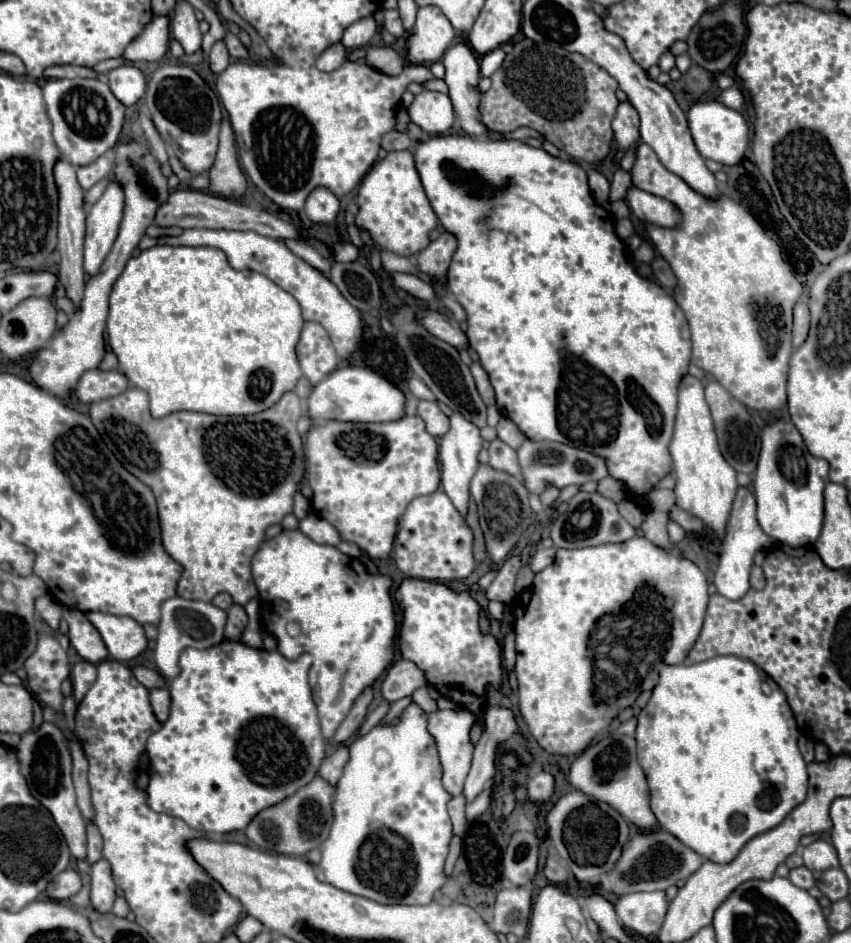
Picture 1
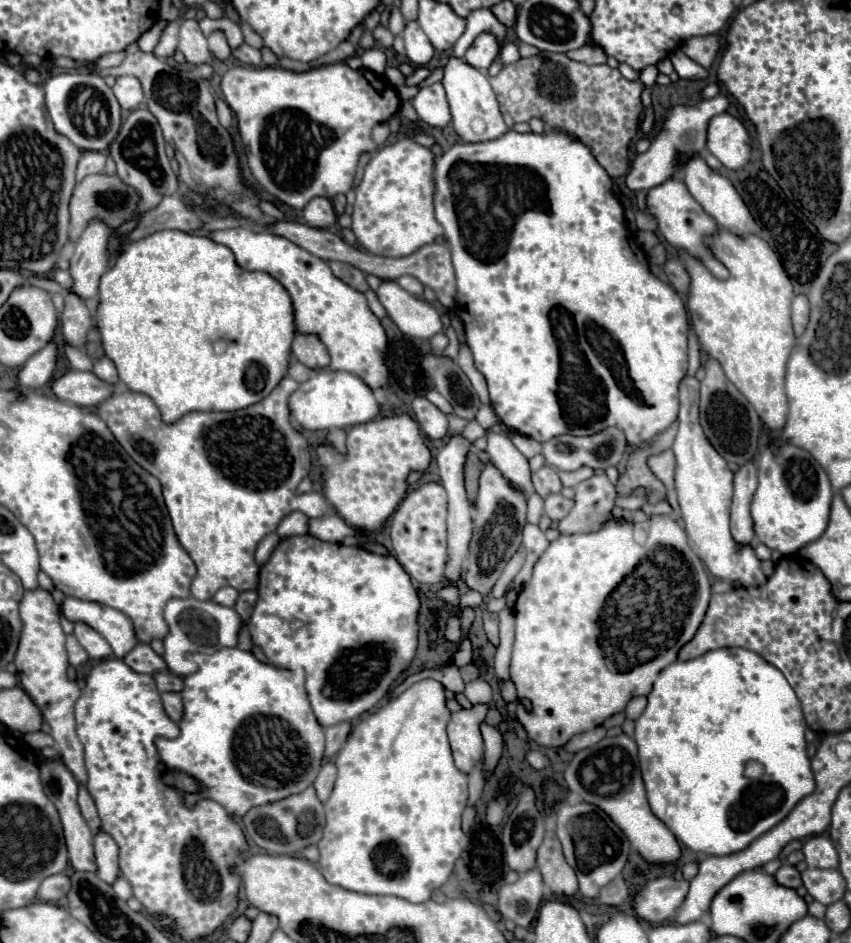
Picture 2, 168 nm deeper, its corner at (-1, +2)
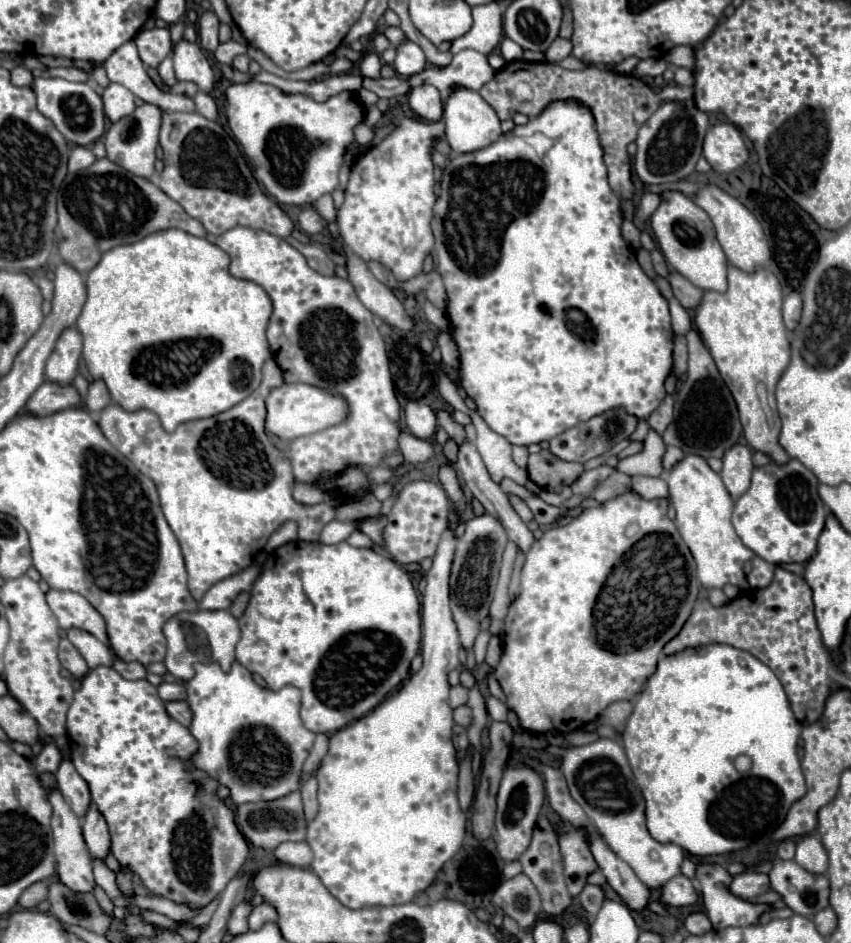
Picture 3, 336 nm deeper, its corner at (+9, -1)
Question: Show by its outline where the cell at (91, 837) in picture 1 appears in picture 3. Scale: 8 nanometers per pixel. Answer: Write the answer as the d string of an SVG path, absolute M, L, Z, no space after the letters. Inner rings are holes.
M62 759L56 771L56 781L58 781L60 793L70 801L72 811L78 817L84 817L90 805L90 789L88 789L88 783L74 769L74 763L70 759Z

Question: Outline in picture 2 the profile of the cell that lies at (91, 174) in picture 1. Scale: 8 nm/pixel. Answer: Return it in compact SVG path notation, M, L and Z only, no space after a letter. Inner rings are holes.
M84 152L80 162L78 162L76 182L80 182L84 176L104 172L104 164L106 164L106 154L104 152Z

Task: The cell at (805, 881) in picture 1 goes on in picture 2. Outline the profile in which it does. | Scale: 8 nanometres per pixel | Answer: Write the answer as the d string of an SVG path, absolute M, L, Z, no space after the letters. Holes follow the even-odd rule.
M784 864L778 872L776 872L776 880L782 884L782 886L788 886L788 888L800 888L802 886L802 880L800 880L800 872L790 866L790 864Z

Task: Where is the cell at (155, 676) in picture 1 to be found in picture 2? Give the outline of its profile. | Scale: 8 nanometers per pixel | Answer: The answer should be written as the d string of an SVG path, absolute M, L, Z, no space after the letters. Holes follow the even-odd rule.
M156 672L154 680L160 692L180 692L182 690L182 678L172 672Z

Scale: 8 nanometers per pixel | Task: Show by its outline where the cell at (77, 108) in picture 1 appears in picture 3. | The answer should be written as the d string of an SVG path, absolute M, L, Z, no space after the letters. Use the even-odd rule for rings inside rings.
M36 77L32 81L32 89L38 97L38 111L56 125L56 129L64 135L68 143L88 147L104 135L104 105L90 83L72 83L60 77Z

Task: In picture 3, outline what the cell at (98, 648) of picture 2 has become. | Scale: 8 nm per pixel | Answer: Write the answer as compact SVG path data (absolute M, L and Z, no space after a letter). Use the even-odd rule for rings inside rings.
M70 629L68 631L68 639L80 651L80 655L86 659L90 669L100 667L100 665L112 667L112 663L114 663L112 651L102 641L98 641L94 635L90 635L88 631L84 631L84 629Z

